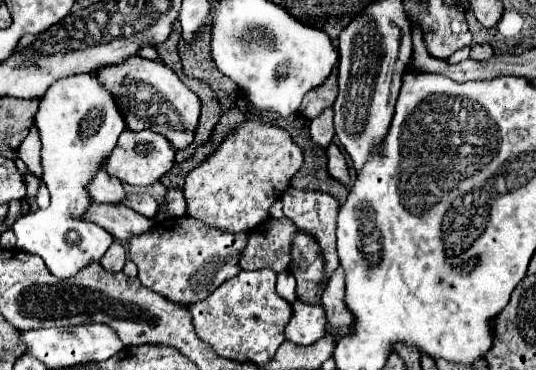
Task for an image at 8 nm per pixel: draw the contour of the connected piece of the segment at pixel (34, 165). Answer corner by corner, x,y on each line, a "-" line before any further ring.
31,125
31,133
19,147
19,159
29,167
29,171
41,179
41,139
37,137
37,127

